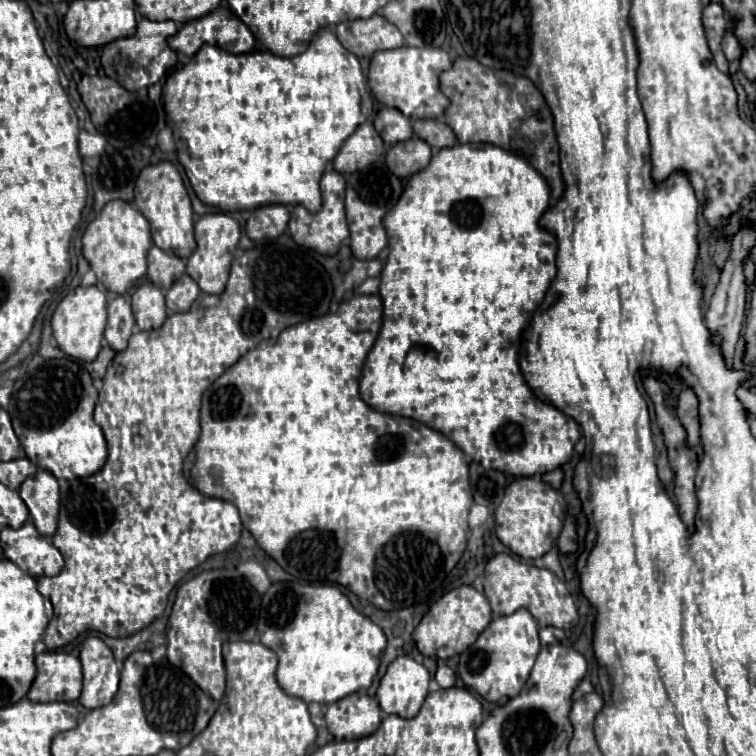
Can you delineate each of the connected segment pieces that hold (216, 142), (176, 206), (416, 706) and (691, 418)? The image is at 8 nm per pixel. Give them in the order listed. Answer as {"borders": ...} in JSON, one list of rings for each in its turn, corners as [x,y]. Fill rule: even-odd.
{"borders":[[[[320,28],[308,50],[292,56],[292,58],[280,58],[272,52],[248,52],[244,54],[228,54],[216,46],[202,46],[198,50],[196,56],[192,56],[192,60],[182,68],[177,70],[174,74],[169,75],[163,85],[163,98],[166,112],[167,125],[173,130],[174,138],[177,140],[178,162],[184,166],[186,176],[196,192],[196,196],[210,206],[220,208],[222,212],[235,212],[242,210],[252,210],[264,204],[302,204],[308,212],[318,212],[322,198],[320,198],[320,176],[326,168],[326,164],[330,160],[334,160],[334,156],[338,154],[342,142],[356,130],[356,126],[364,123],[373,113],[373,100],[370,91],[367,87],[366,78],[362,72],[359,60],[356,56],[347,50],[338,42],[336,34],[330,32],[328,28]],[[188,136],[192,136],[192,148],[188,146]]],[[[158,162],[154,166],[146,166],[138,174],[136,190],[134,190],[134,204],[144,214],[144,218],[150,222],[154,245],[184,260],[194,252],[196,242],[194,242],[192,204],[184,188],[184,182],[180,178],[180,172],[172,162]]],[[[398,656],[380,680],[376,698],[384,714],[414,718],[422,708],[430,684],[430,672],[410,656]]],[[[684,388],[678,396],[678,406],[676,406],[676,416],[682,422],[684,430],[686,430],[686,446],[694,448],[700,442],[700,434],[698,434],[698,400],[696,394],[690,388]]]]}

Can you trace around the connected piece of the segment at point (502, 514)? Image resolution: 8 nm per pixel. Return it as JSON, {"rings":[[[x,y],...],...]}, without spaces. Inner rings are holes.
{"rings":[[[516,478],[508,484],[500,506],[496,508],[496,536],[504,546],[508,546],[514,554],[522,558],[538,558],[544,556],[552,544],[552,522],[554,522],[554,504],[556,504],[556,490],[534,478]]]}

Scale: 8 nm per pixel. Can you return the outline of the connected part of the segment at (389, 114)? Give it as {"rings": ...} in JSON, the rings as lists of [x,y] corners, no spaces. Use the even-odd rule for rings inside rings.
{"rings":[[[382,108],[374,118],[374,126],[378,134],[384,138],[384,142],[390,146],[412,138],[410,120],[396,108]]]}

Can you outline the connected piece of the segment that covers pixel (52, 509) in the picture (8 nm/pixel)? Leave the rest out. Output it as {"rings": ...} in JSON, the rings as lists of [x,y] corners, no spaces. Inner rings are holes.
{"rings":[[[38,470],[20,486],[20,498],[30,510],[34,526],[42,536],[52,536],[58,524],[58,482],[52,472]]]}

